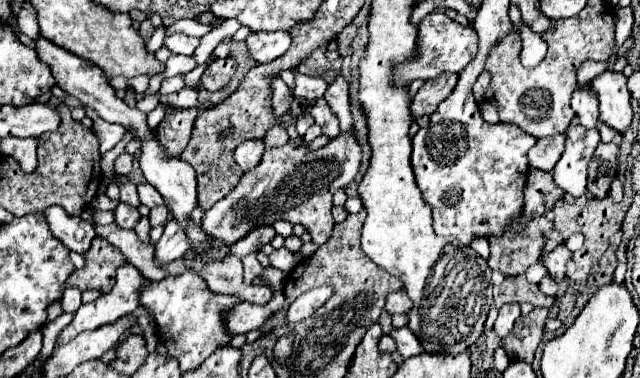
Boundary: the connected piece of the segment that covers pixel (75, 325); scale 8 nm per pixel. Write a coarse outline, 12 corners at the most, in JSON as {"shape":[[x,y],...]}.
{"shape":[[123,263],[109,293],[83,303],[57,345],[139,307],[151,281]]}

